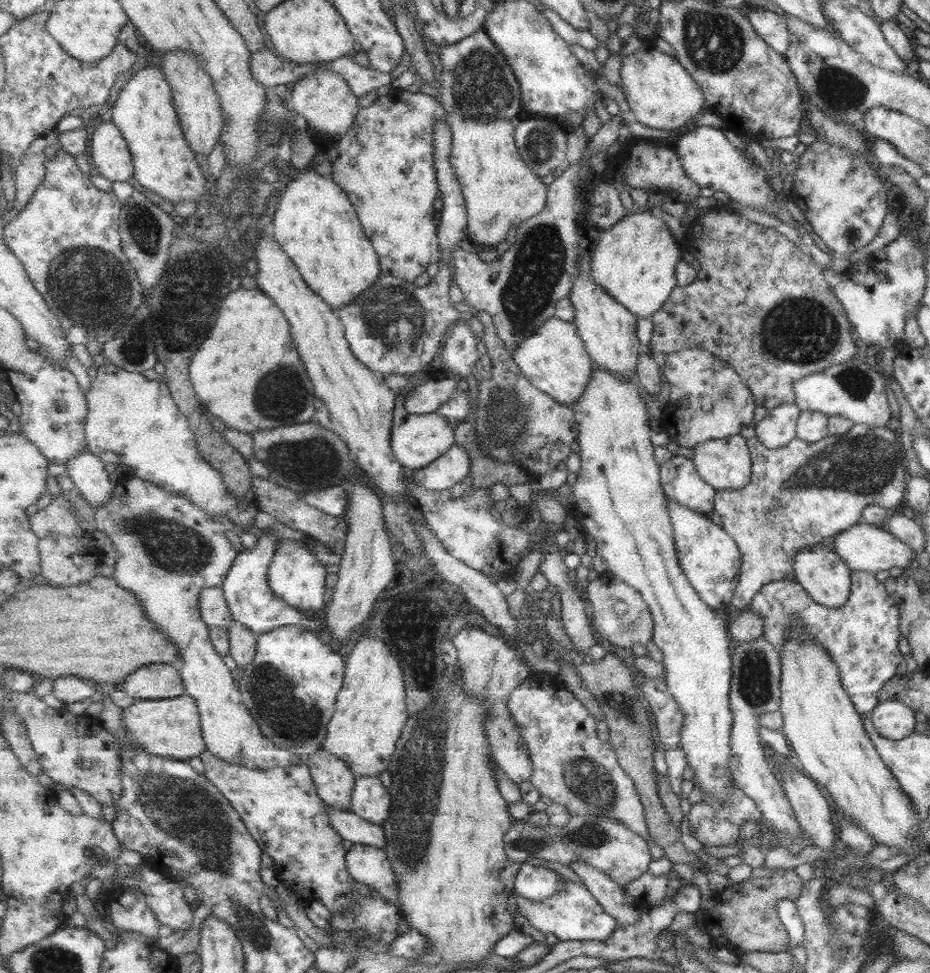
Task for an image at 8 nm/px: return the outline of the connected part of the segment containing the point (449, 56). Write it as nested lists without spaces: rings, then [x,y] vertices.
[[[485,26],[458,44],[442,47],[441,63],[441,102],[449,113],[482,123],[508,120],[516,128],[520,126],[520,112],[524,112],[523,86],[507,55],[488,34]]]

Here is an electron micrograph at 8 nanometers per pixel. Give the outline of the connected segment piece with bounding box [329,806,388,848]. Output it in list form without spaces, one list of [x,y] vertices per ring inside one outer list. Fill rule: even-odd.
[[[329,806],[329,811],[336,830],[354,845],[368,844],[378,848],[387,847],[387,834],[383,825],[370,822],[350,809]]]

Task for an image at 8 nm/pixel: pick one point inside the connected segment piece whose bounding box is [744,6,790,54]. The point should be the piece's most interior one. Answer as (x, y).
(773, 28)

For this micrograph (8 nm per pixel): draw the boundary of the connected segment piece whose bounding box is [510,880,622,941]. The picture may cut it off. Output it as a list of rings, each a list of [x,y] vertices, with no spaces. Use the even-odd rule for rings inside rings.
[[[567,880],[565,887],[552,898],[542,902],[534,902],[520,893],[512,893],[510,897],[512,914],[520,910],[529,922],[545,934],[552,932],[560,941],[604,940],[613,935],[622,926],[604,905],[588,890],[585,883]]]

